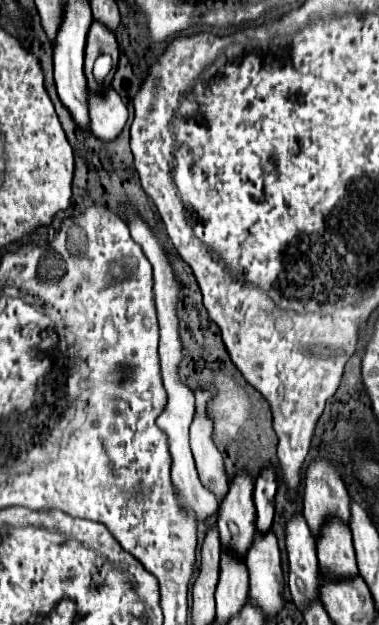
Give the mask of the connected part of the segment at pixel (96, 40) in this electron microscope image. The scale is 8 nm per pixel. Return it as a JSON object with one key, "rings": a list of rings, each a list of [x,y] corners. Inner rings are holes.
{"rings":[[[93,22],[89,36],[87,36],[87,46],[85,46],[85,76],[87,76],[87,88],[95,88],[95,92],[99,92],[99,84],[95,82],[91,70],[93,70],[93,62],[97,60],[99,54],[111,54],[113,60],[117,60],[119,50],[117,50],[117,40],[115,36],[101,24],[101,22]]]}

